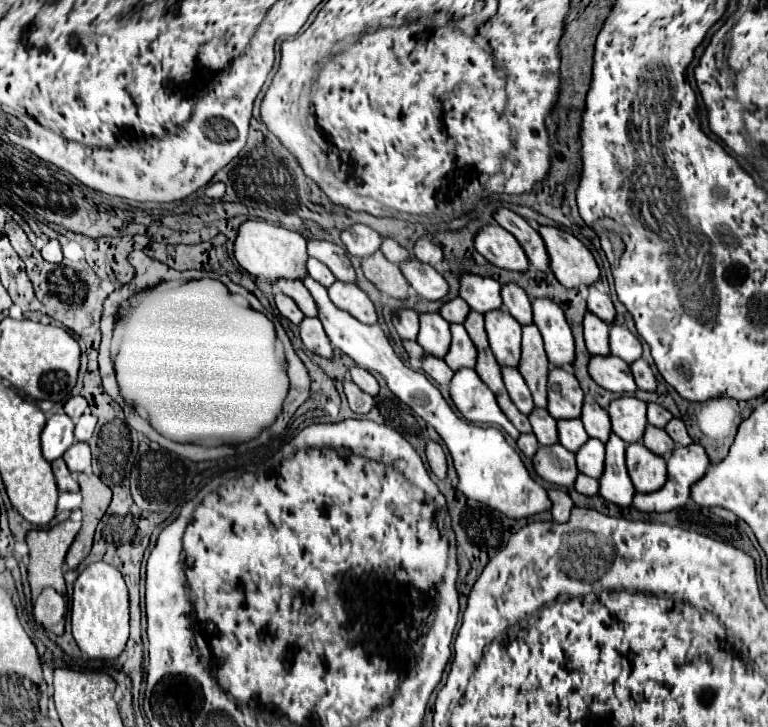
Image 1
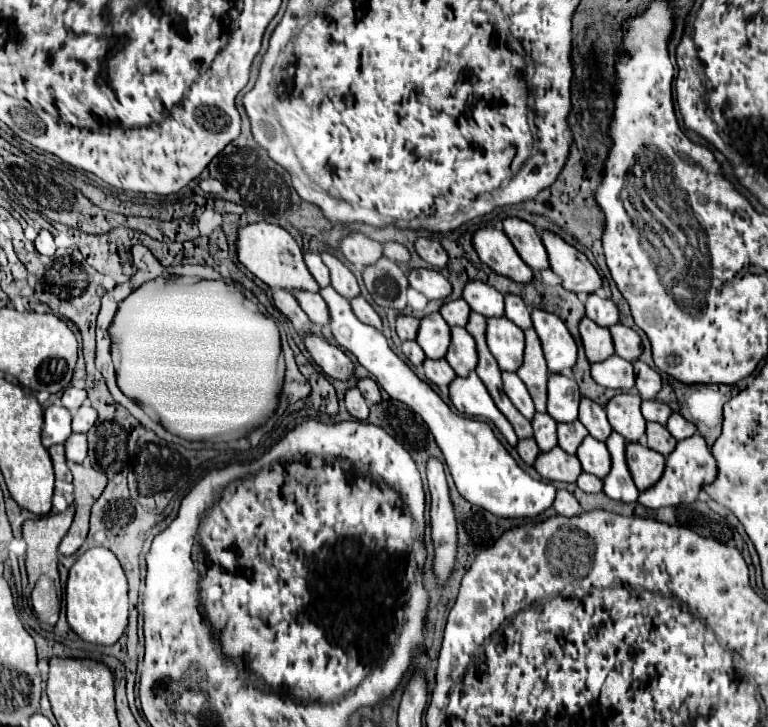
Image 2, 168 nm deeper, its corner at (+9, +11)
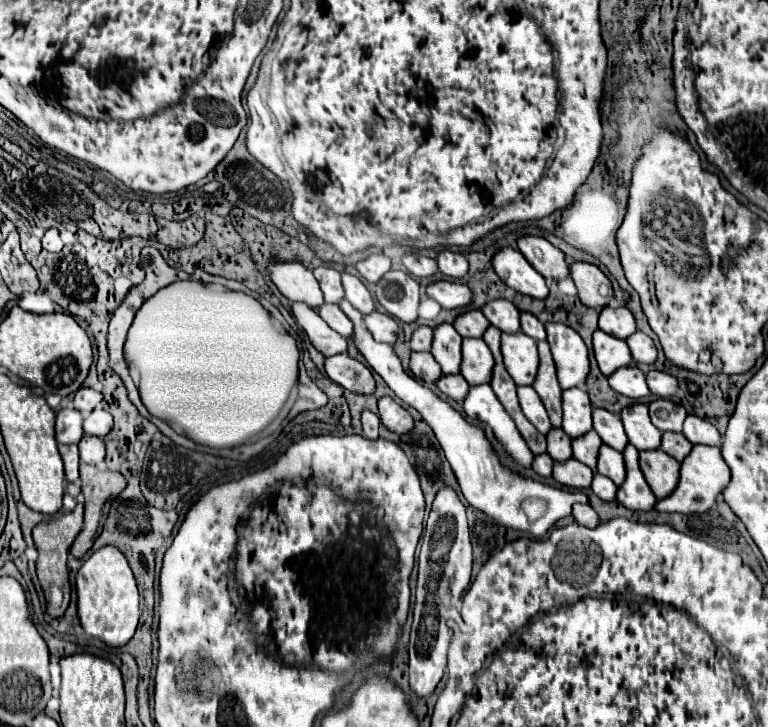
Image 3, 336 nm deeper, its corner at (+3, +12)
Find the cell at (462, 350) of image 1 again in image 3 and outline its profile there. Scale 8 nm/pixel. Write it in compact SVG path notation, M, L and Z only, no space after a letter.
M464 340L462 342L462 366L460 374L466 378L470 386L488 384L492 380L494 358L492 352L486 348L486 342L480 340Z

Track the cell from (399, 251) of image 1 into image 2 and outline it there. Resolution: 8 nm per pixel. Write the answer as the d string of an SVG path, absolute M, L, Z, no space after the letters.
M390 241L390 243L384 243L384 255L396 263L408 263L410 261L410 253L404 245L396 243L396 241Z

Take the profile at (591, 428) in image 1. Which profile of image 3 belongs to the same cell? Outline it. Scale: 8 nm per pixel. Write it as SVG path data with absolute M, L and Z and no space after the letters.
M594 408L592 416L594 416L594 430L602 438L602 442L618 452L624 452L628 438L626 438L626 432L622 428L622 420L604 408Z

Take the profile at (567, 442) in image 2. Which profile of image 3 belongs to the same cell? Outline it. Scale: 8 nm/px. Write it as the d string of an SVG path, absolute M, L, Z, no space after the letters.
M590 430L588 434L572 440L574 458L584 462L592 472L596 472L596 460L598 460L600 446L602 446L602 440L600 440L600 436L594 430Z

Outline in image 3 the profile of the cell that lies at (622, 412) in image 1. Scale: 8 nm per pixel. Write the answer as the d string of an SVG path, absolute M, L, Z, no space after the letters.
M634 404L630 408L624 408L620 412L620 418L624 422L624 430L628 434L630 444L634 444L638 450L658 450L660 448L662 432L650 422L646 404Z

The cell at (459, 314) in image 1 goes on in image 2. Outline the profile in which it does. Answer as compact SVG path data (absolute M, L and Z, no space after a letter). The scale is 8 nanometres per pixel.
M454 299L454 301L448 301L440 307L440 313L444 317L444 321L452 327L452 325L460 325L464 327L466 321L468 321L468 315L470 315L470 307L466 305L464 299Z

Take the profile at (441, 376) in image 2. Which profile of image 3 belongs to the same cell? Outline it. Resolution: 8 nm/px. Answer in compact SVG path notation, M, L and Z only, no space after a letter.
M454 374L454 376L442 376L438 382L436 382L436 386L440 388L440 392L444 392L448 398L452 398L452 400L456 400L456 402L464 402L464 398L466 398L466 394L468 394L468 390L470 390L470 386L468 386L468 382L464 380L464 376L460 376L460 374Z

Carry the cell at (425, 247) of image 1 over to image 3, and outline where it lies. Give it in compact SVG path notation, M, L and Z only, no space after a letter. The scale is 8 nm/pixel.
M444 250L438 254L438 268L444 276L464 278L468 274L468 260L460 252Z

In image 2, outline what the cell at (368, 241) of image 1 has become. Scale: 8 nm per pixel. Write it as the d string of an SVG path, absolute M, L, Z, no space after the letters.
M348 233L340 239L340 249L344 257L356 267L366 267L382 257L382 245L364 233Z

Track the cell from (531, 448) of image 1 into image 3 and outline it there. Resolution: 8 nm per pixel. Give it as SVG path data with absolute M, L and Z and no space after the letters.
M542 454L542 456L536 456L536 458L534 458L532 468L534 468L536 474L548 478L548 476L552 476L552 464L554 464L554 460L552 460L548 454Z

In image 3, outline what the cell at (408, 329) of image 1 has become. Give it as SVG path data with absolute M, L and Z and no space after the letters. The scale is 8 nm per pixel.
M428 326L416 328L416 332L412 334L412 340L410 340L410 348L414 352L428 352L432 348L432 328L428 328Z

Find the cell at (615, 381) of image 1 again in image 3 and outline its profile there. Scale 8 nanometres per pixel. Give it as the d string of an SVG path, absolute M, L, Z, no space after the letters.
M636 366L630 368L620 368L616 370L610 378L608 378L610 386L618 392L624 394L628 398L644 398L650 394L648 384L646 384L646 376L642 370L638 370Z

